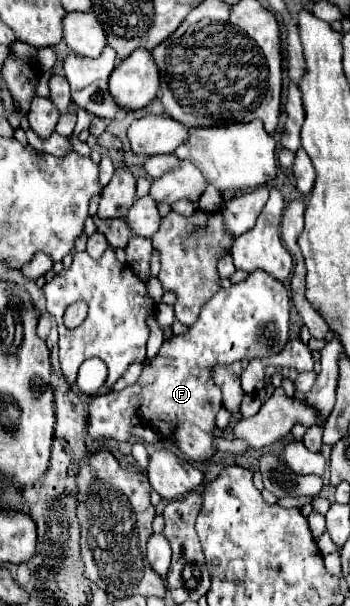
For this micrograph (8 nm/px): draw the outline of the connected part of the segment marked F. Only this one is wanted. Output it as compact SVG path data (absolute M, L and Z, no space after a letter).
M253 271L245 281L231 285L229 289L219 289L205 307L201 307L199 319L185 329L181 335L171 335L163 341L161 349L153 359L147 359L143 363L143 371L137 377L133 385L127 385L119 393L105 393L97 395L89 405L89 419L87 419L87 431L95 441L101 439L115 439L119 443L125 443L131 439L131 427L143 425L155 429L163 439L173 441L189 459L199 463L209 463L213 455L217 453L217 423L215 415L223 407L221 405L221 389L213 381L213 369L217 365L231 365L235 361L243 359L265 359L269 355L275 355L283 351L287 339L289 339L289 291L285 285L271 275L265 275L265 271Z

